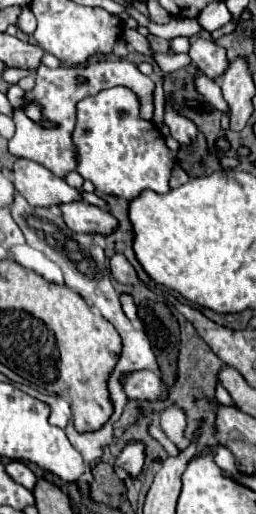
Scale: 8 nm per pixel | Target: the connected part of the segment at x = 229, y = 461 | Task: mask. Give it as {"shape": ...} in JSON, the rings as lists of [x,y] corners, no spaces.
{"shape":[[[206,446],[206,448],[202,448],[202,450],[204,450],[204,452],[212,450],[212,452],[216,454],[216,462],[218,462],[218,466],[220,466],[222,470],[232,472],[232,474],[240,474],[240,470],[238,470],[238,462],[236,462],[234,454],[232,454],[228,448],[224,448],[224,446],[218,446],[218,448]]]}

